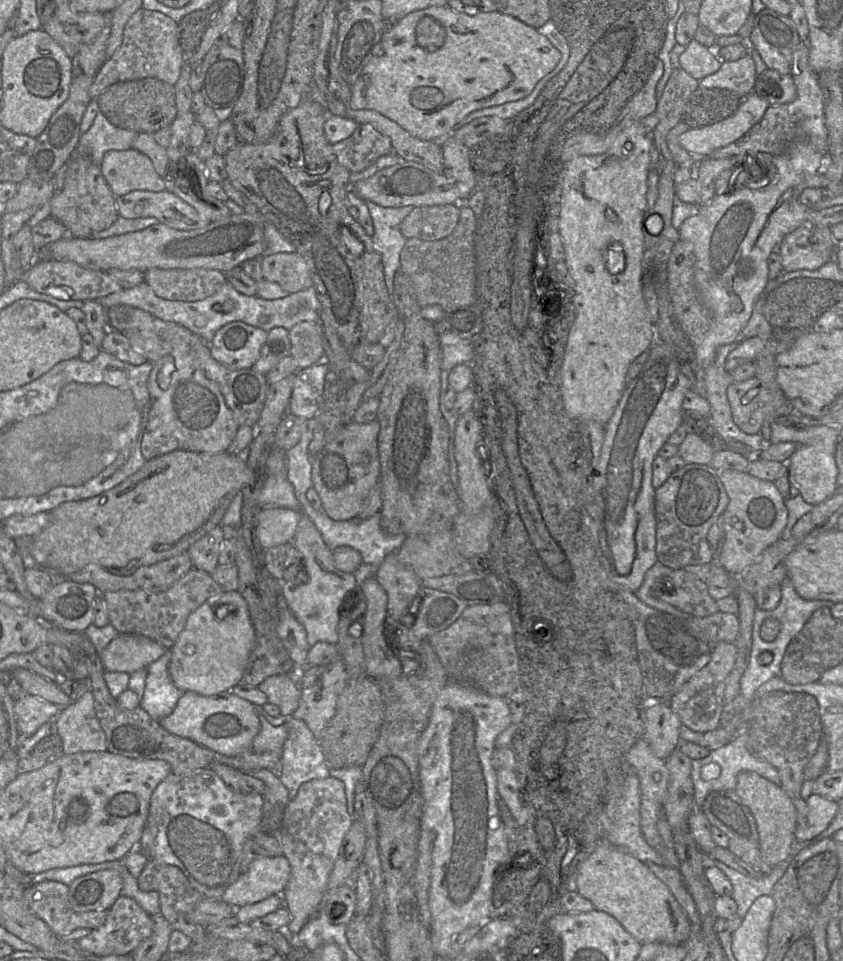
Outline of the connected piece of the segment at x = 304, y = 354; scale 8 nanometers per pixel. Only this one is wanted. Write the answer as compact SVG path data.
M301 322L288 330L288 333L291 356L297 368L303 369L325 362L321 330L316 322Z

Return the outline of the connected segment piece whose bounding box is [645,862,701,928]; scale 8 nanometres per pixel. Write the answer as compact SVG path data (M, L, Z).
M654 862L645 863L654 875L671 891L677 902L685 911L693 927L701 928L701 920L697 906L686 888L679 868L659 865Z

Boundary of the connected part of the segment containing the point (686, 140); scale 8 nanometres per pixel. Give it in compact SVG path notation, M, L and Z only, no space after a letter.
M751 92L730 117L713 125L689 129L679 136L680 146L697 158L707 158L719 148L744 136L764 116L770 104Z

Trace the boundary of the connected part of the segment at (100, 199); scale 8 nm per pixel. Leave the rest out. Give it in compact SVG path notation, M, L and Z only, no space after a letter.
M74 155L66 163L64 184L59 192L49 201L50 215L60 221L67 230L67 235L77 238L91 238L93 234L109 228L120 217L116 197L102 175L100 165L95 164L88 155Z

